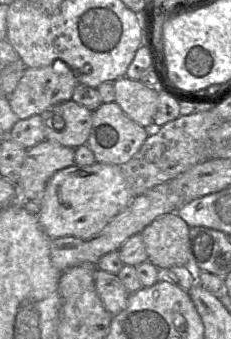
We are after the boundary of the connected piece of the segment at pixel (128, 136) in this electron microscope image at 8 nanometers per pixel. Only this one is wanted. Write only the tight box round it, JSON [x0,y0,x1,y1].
[86,103,147,165]

